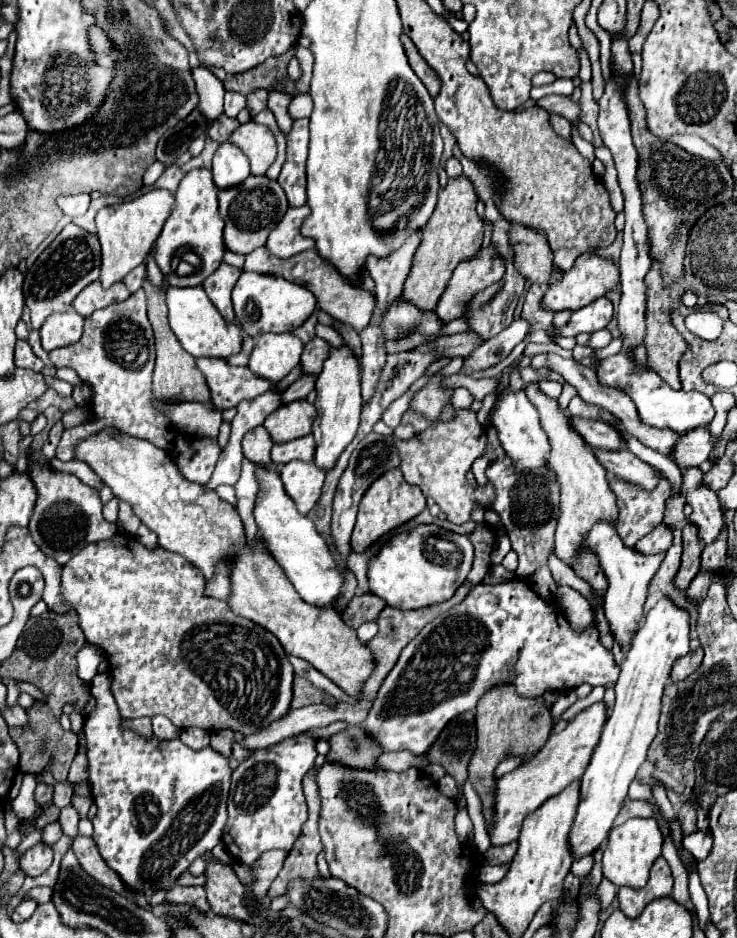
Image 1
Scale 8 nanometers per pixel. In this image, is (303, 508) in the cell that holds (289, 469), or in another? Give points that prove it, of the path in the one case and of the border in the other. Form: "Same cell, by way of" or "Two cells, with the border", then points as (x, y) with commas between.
Same cell, by way of (297, 467), (306, 505)

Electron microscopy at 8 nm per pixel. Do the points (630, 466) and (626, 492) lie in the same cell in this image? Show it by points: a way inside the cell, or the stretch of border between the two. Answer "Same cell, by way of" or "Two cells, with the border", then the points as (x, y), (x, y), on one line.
Two cells, with the border (608, 475), (623, 479), (628, 483), (632, 483), (632, 485), (637, 485), (639, 488), (644, 489), (644, 491), (652, 491), (655, 488)

